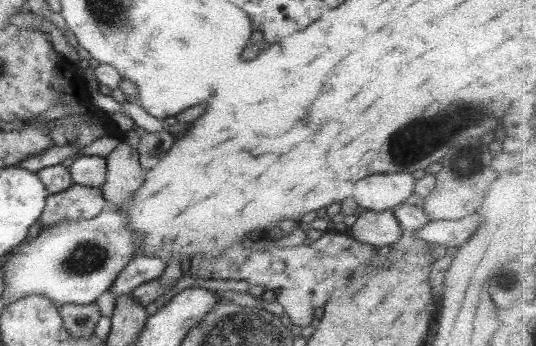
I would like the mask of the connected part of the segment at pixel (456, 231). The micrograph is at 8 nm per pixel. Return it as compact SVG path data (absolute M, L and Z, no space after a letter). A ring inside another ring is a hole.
M466 215L457 221L431 218L421 229L416 230L416 236L429 245L459 247L479 229L479 226L480 215Z

